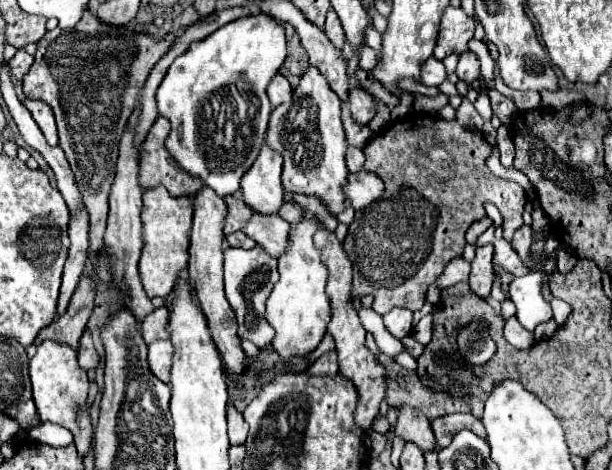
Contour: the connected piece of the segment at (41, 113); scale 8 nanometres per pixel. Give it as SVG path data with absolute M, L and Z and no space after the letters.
M26 99L26 101L22 101L22 103L28 107L30 115L34 115L34 121L38 123L38 127L40 127L40 131L44 133L46 141L48 141L50 145L58 145L56 121L54 121L54 113L50 111L50 107L48 107L44 101L30 101L30 99Z

